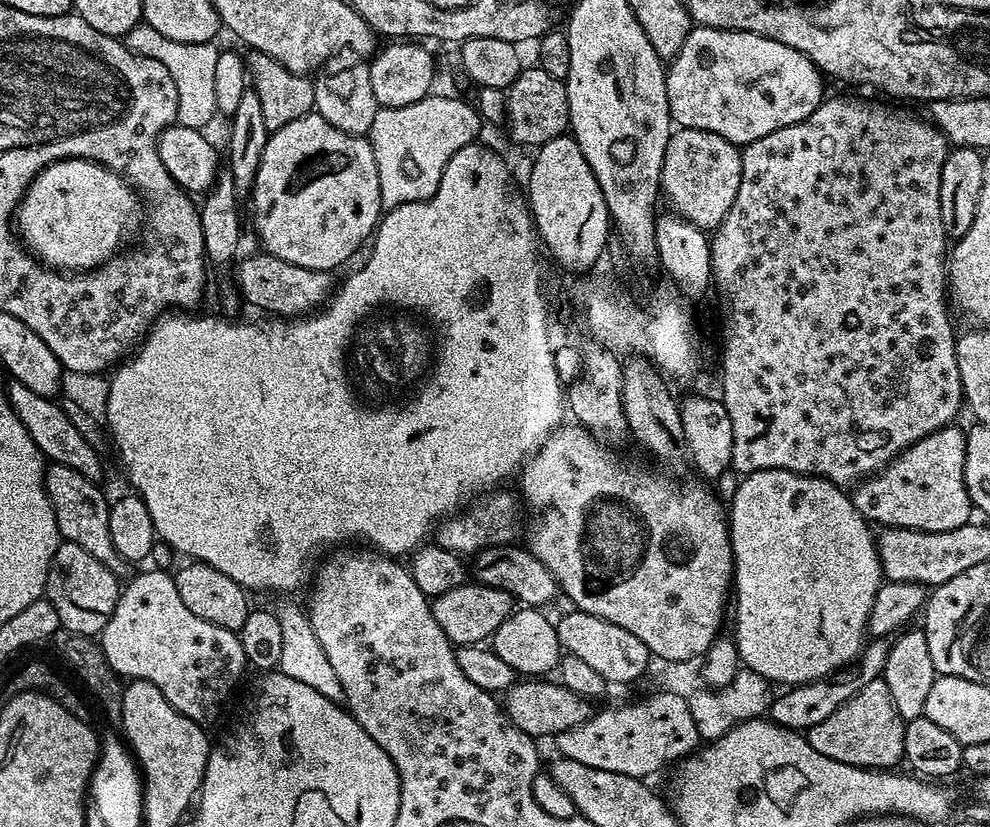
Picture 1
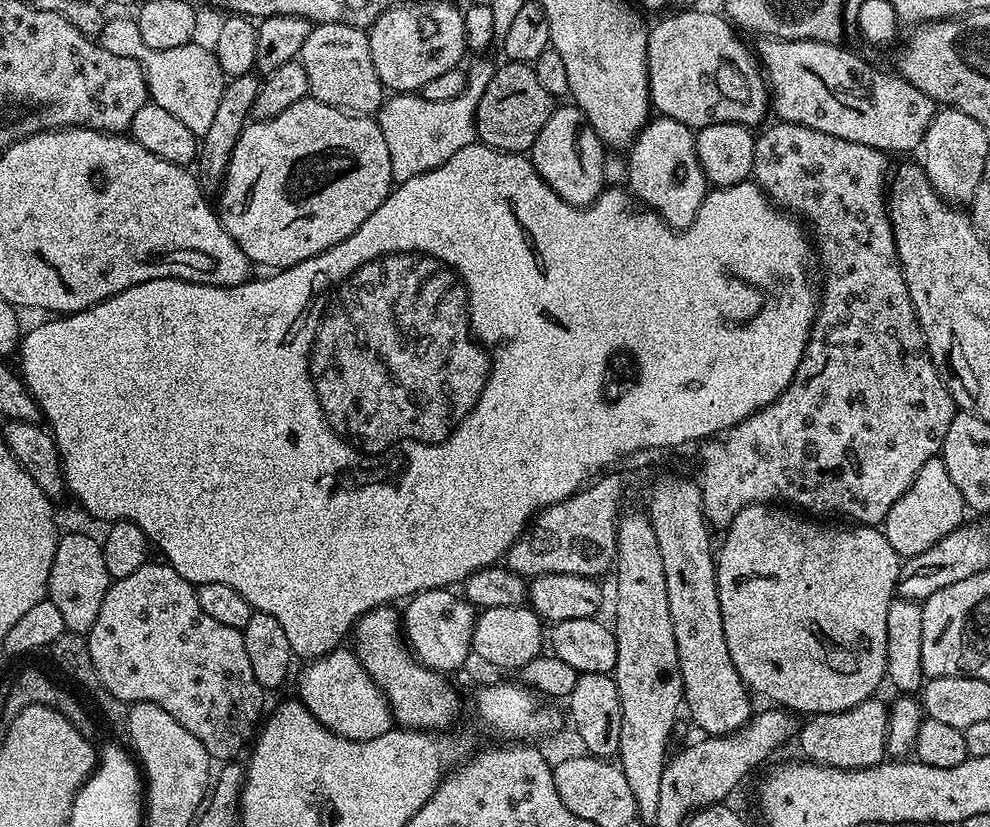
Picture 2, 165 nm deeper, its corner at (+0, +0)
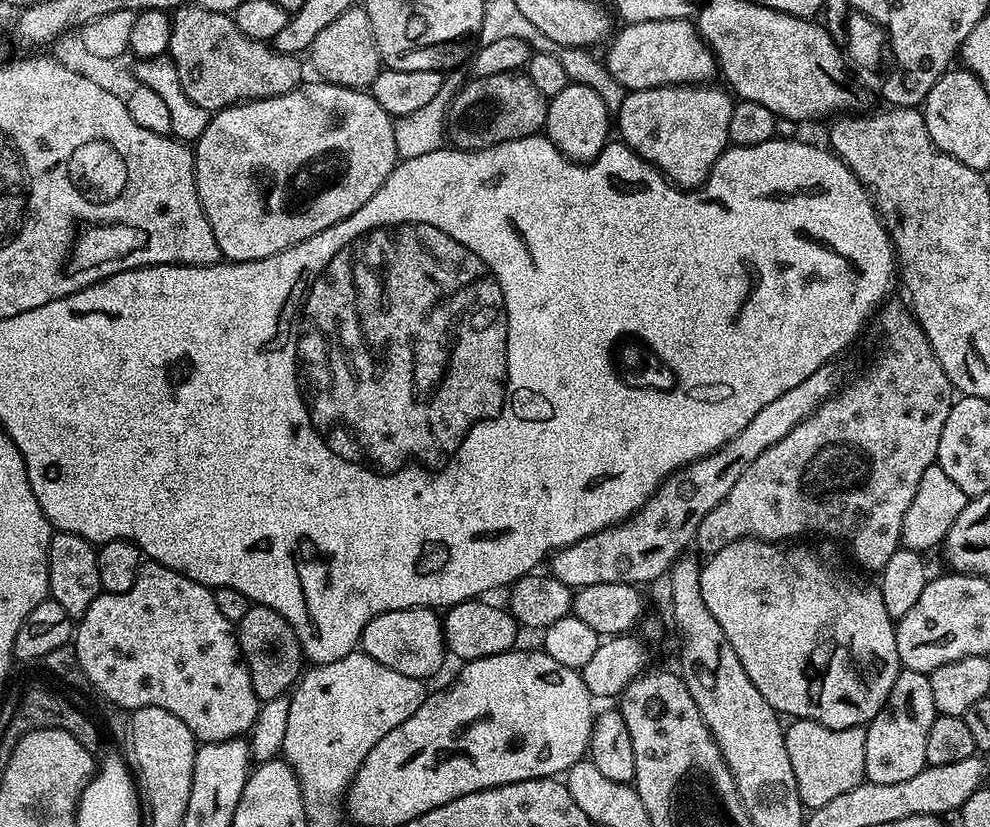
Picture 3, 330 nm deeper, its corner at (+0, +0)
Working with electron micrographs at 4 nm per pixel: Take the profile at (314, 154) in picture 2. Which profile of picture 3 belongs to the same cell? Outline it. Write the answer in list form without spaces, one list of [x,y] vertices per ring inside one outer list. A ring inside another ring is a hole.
[[[301,83],[299,88],[290,90],[290,94],[278,94],[278,98],[262,98],[261,100],[245,100],[242,104],[231,104],[221,112],[215,113],[209,119],[206,130],[194,141],[194,155],[196,157],[196,189],[198,198],[202,202],[202,210],[210,222],[210,230],[214,230],[214,242],[218,242],[218,250],[225,261],[257,260],[270,258],[306,238],[314,238],[322,230],[342,222],[342,218],[350,218],[354,210],[362,210],[374,194],[390,178],[398,163],[396,147],[394,146],[394,120],[378,106],[371,91],[358,88],[343,88],[337,84]]]

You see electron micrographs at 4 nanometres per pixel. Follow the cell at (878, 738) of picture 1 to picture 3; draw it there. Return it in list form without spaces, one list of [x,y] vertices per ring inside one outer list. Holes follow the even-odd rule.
[[[793,719],[784,729],[784,741],[805,809],[826,806],[826,802],[838,798],[838,794],[846,794],[846,790],[865,783],[866,727],[834,730],[813,720]]]

